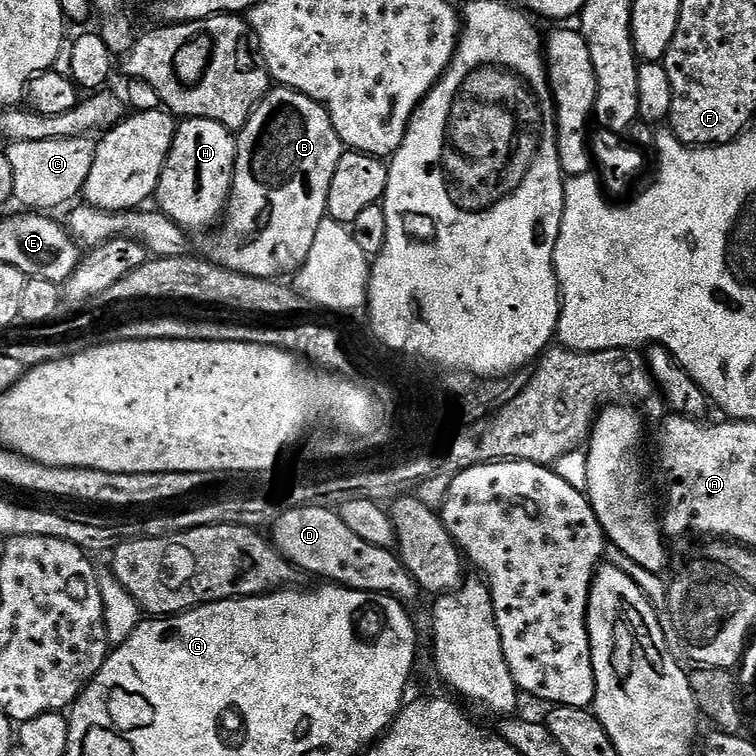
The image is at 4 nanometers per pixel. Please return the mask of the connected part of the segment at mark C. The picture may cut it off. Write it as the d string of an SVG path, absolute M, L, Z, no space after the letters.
M87 136L66 138L65 140L47 140L46 142L18 142L8 144L6 151L10 158L10 166L14 169L14 200L28 210L52 210L63 204L71 205L75 196L79 197L86 186L86 178L90 178L90 168L94 166L96 144Z

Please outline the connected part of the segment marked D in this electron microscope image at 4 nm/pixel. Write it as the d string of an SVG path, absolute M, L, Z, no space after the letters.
M301 504L285 508L280 516L271 521L270 528L270 543L301 573L321 576L321 581L352 588L355 592L379 592L405 602L422 596L416 579L408 573L392 548L379 548L370 546L370 542L362 542L362 538L356 537L347 528L346 522L342 522L339 511L331 507Z

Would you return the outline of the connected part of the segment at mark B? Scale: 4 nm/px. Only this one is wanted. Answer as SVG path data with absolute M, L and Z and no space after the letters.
M273 87L264 97L264 101L254 109L252 117L246 122L246 126L239 129L236 142L236 169L232 175L232 192L228 196L228 207L218 228L220 233L217 234L216 241L212 244L211 262L219 264L222 268L229 268L232 272L241 272L246 276L266 280L288 278L299 272L300 267L304 265L310 254L310 246L314 246L314 234L318 234L318 226L327 217L330 182L334 182L334 170L338 170L338 162L344 157L345 151L344 143L338 138L338 134L328 117L328 112L321 104L314 102L306 94L294 91L293 88Z

